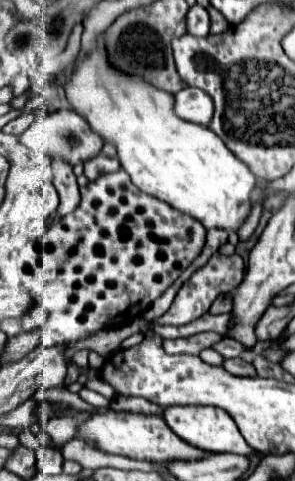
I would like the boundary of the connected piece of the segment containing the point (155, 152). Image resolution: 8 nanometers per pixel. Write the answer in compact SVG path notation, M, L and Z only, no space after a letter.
M100 43L98 49L82 65L78 65L70 81L64 85L64 89L72 107L86 117L90 127L96 133L100 133L104 141L116 145L122 169L130 175L132 183L140 191L168 203L172 209L184 215L192 215L206 229L224 229L236 233L248 219L252 211L252 191L256 187L256 175L252 175L248 165L236 159L236 155L232 155L232 151L224 145L224 141L216 137L208 127L188 123L176 117L172 109L174 103L172 93L160 91L150 83L146 83L144 79L122 75L116 69L108 67Z

